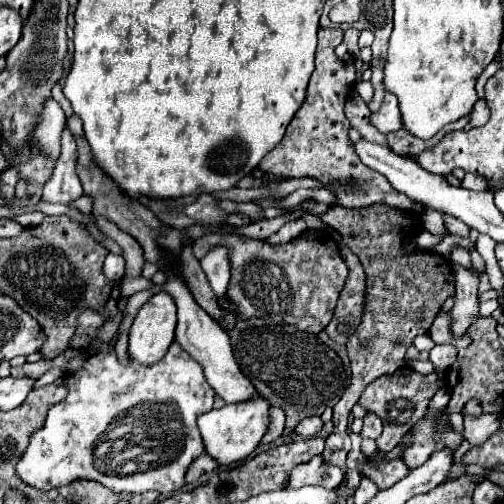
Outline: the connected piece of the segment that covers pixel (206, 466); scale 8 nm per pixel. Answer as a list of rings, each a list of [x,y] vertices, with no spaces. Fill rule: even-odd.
[[[203,453],[203,455],[195,461],[195,465],[189,467],[187,483],[195,483],[203,473],[211,473],[211,471],[215,471],[217,467],[219,467],[219,463],[217,463],[209,453]]]

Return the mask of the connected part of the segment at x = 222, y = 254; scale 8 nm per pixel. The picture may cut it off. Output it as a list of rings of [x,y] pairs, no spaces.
[[[223,245],[211,247],[201,259],[201,267],[209,279],[209,285],[217,289],[219,297],[223,297],[229,277],[231,277],[231,263],[229,263],[227,247],[223,247]]]

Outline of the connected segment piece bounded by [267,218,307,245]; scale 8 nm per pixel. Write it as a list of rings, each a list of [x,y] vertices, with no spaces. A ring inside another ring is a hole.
[[[302,218],[291,220],[283,225],[278,232],[273,233],[271,237],[267,237],[267,241],[271,244],[285,244],[299,237],[303,231],[307,230],[305,221]]]

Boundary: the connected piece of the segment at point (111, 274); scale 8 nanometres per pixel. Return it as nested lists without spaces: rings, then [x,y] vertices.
[[[107,255],[103,271],[109,279],[121,281],[123,279],[123,257],[121,255]]]

